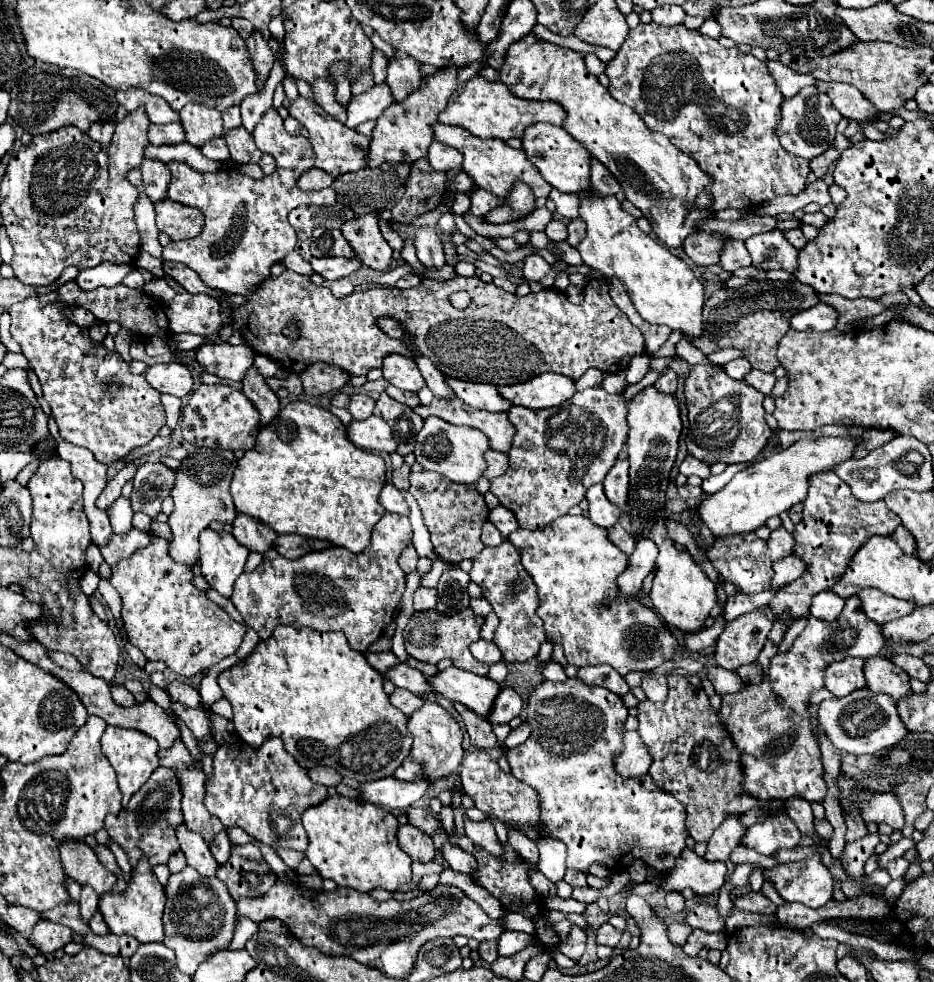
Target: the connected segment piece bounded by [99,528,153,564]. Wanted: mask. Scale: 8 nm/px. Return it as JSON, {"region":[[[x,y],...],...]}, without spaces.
{"region":[[[131,528],[131,532],[123,534],[123,536],[113,534],[109,538],[109,544],[105,544],[105,548],[99,546],[99,550],[101,550],[101,556],[103,556],[103,560],[107,564],[117,564],[119,560],[131,556],[135,550],[143,548],[151,540],[153,540],[153,534],[151,532],[141,532],[141,530]]]}

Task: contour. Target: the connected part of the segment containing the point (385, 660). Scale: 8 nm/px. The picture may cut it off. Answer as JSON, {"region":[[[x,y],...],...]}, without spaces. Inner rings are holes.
{"region":[[[365,652],[365,660],[375,668],[379,670],[381,674],[385,674],[391,666],[397,666],[399,660],[393,652]]]}

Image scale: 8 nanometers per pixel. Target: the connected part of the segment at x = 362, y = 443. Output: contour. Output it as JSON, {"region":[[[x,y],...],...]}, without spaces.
{"region":[[[369,416],[365,420],[351,420],[347,424],[347,436],[357,448],[379,454],[391,454],[397,448],[389,424],[379,416]]]}

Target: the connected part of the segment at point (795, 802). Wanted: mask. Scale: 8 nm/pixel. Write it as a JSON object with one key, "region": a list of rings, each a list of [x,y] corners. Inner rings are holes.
{"region":[[[795,796],[785,802],[785,808],[787,808],[787,814],[791,816],[791,820],[796,824],[802,836],[812,836],[816,833],[815,817],[809,802]]]}

